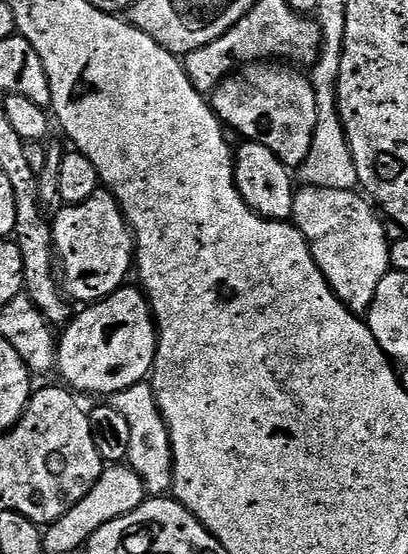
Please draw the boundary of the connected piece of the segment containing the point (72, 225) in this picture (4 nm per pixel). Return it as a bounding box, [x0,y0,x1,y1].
[51,191,136,303]

